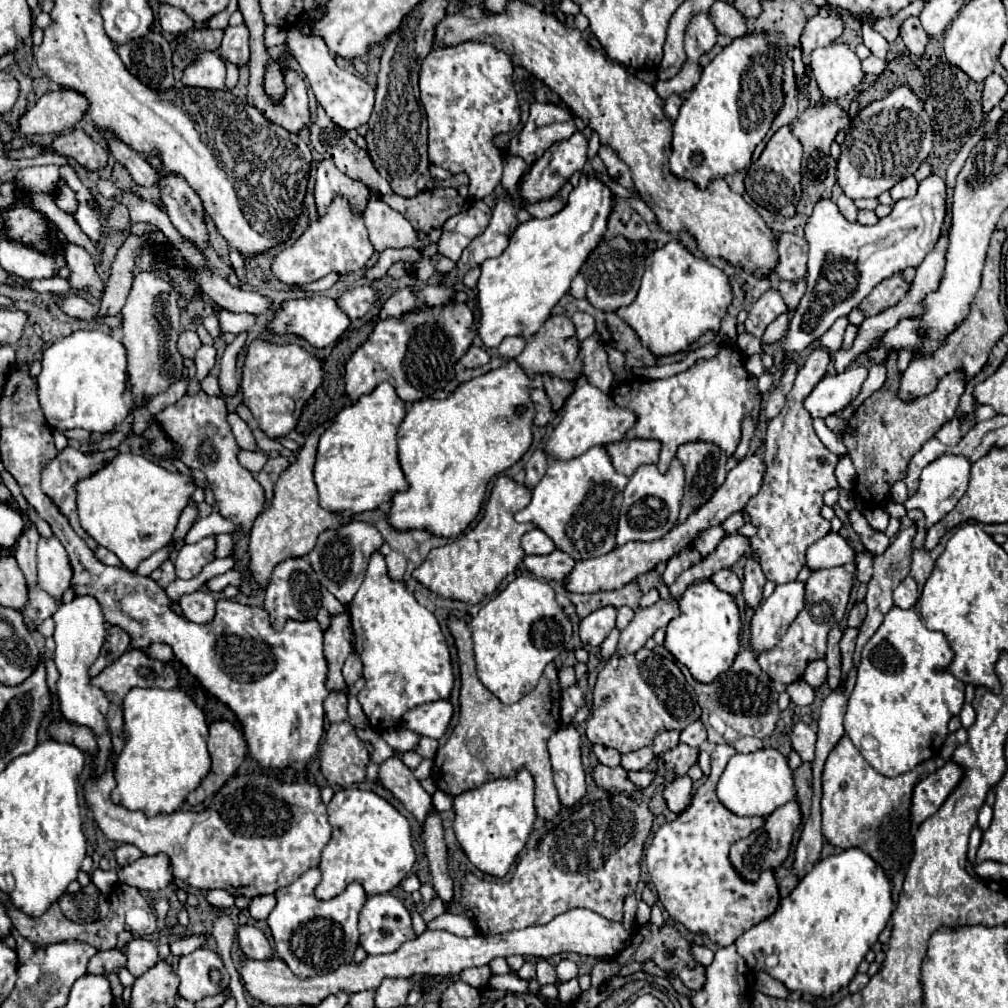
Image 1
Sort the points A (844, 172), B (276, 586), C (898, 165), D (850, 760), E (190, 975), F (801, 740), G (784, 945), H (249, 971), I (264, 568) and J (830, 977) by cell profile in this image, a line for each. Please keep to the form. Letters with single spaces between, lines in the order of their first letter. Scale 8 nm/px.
A C
B
D
E
F
G J
H
I

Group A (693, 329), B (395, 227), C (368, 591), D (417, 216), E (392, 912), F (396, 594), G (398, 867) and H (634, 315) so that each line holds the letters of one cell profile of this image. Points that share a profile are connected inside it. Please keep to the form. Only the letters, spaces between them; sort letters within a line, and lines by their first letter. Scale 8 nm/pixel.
A H
B
C F
D
E
G

